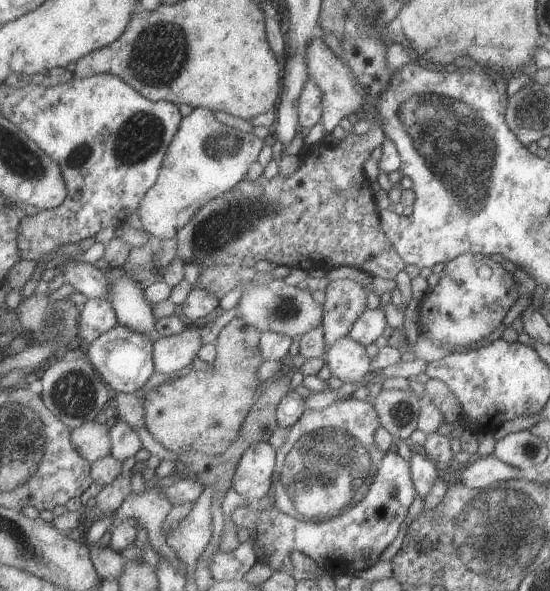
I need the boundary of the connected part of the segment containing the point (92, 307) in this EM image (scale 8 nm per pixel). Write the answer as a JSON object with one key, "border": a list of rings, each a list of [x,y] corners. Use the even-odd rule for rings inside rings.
{"border":[[[88,299],[82,308],[81,325],[77,331],[80,344],[83,348],[90,346],[119,325],[119,317],[110,299]]]}

